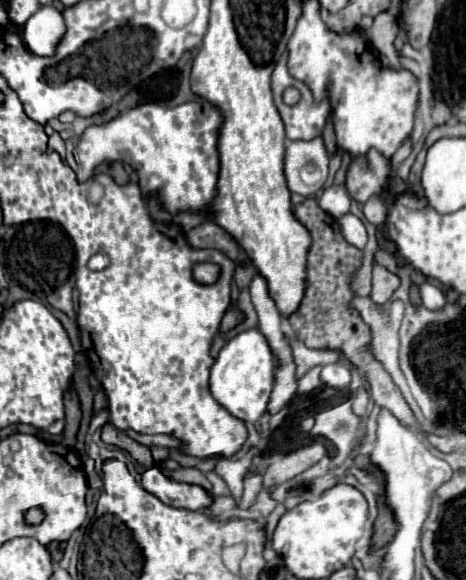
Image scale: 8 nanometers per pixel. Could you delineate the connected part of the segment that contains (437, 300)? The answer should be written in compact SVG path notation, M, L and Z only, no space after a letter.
M428 282L420 286L420 298L422 298L422 304L430 310L438 310L446 304L446 298L444 298L442 290L434 284L428 284Z

